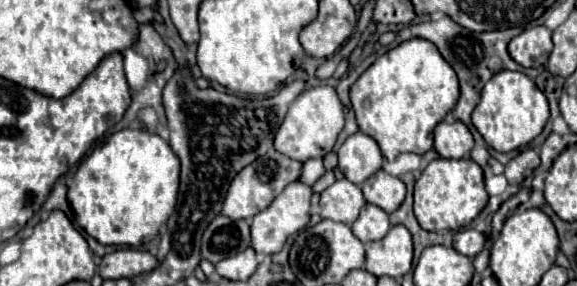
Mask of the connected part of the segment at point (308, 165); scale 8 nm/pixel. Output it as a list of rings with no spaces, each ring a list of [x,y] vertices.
[[[309,159],[305,161],[303,165],[303,173],[301,173],[301,181],[305,185],[313,185],[321,175],[325,173],[325,167],[323,167],[323,159]]]

